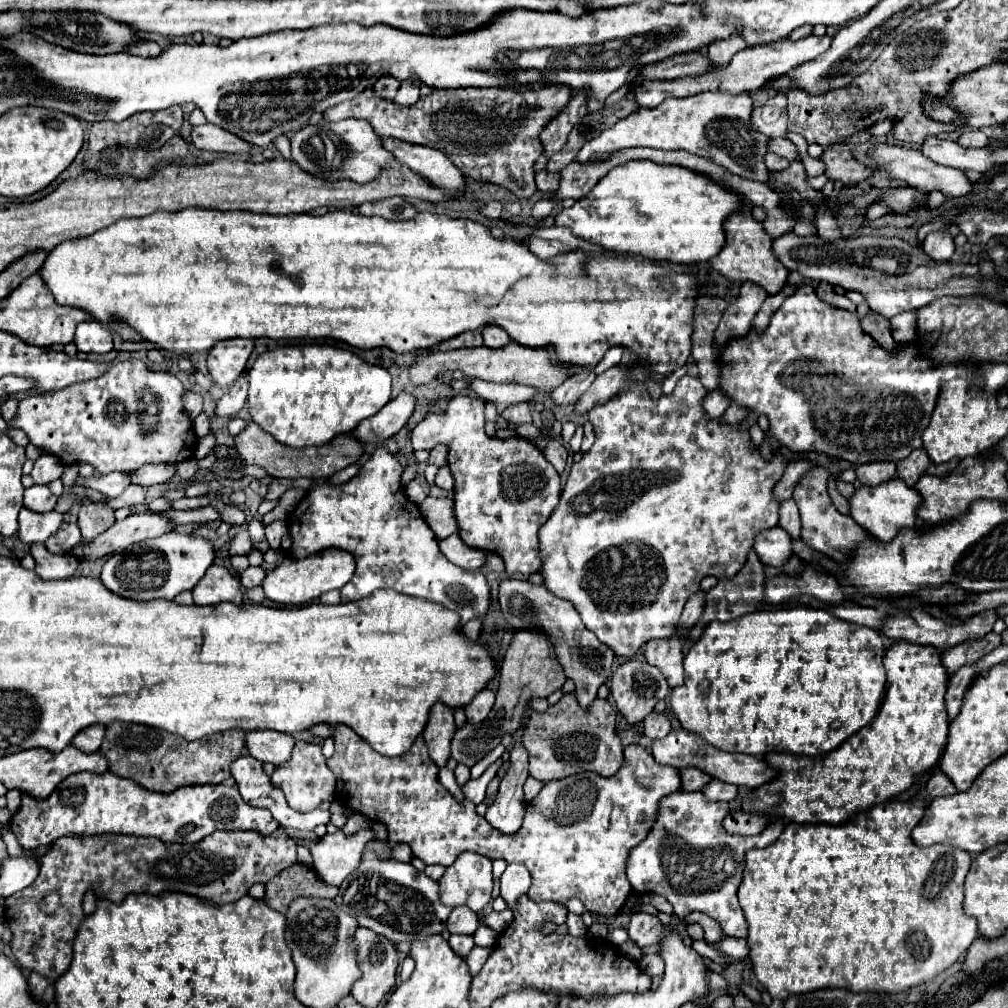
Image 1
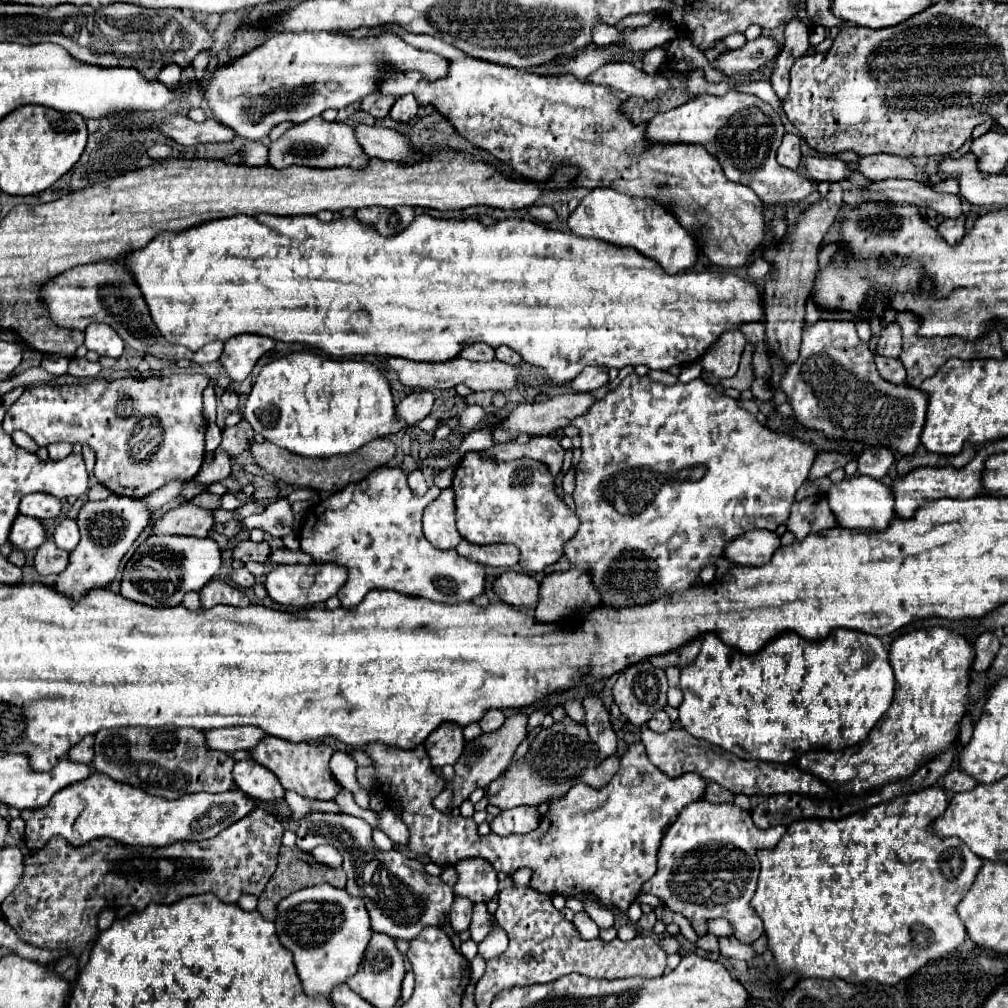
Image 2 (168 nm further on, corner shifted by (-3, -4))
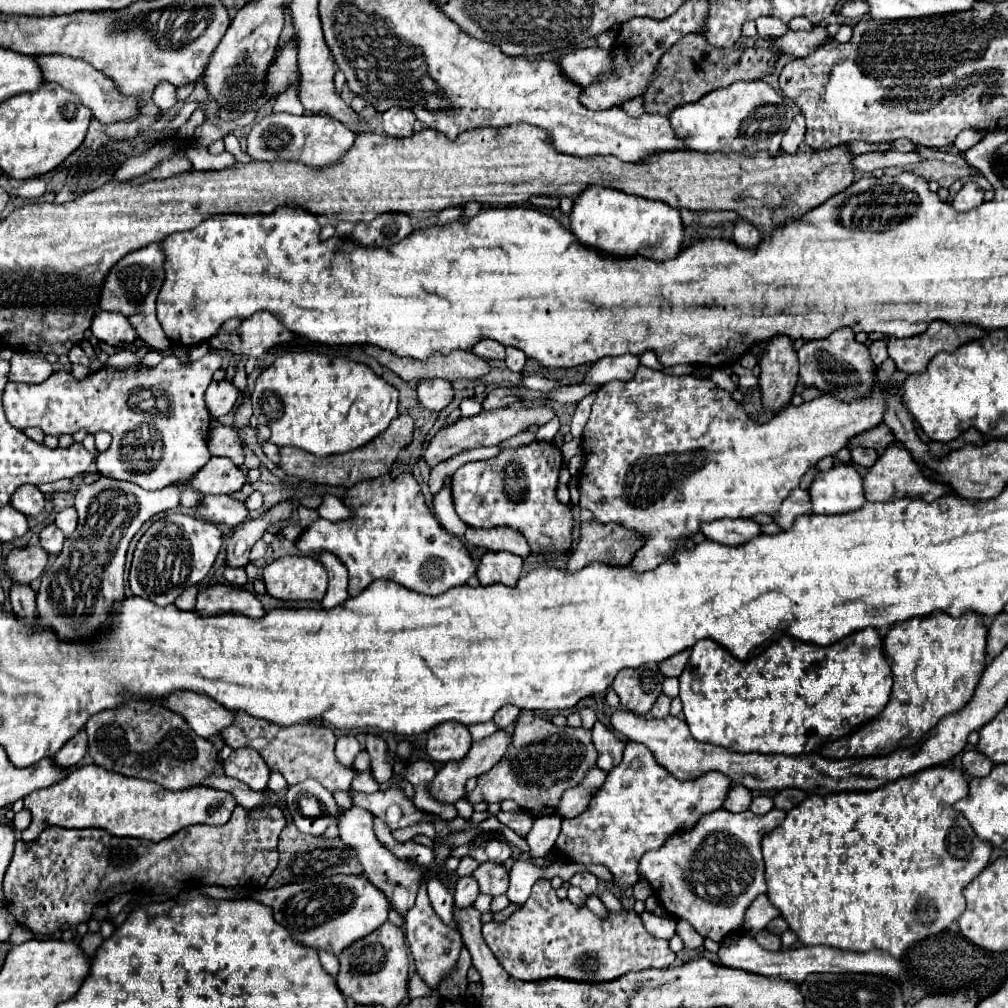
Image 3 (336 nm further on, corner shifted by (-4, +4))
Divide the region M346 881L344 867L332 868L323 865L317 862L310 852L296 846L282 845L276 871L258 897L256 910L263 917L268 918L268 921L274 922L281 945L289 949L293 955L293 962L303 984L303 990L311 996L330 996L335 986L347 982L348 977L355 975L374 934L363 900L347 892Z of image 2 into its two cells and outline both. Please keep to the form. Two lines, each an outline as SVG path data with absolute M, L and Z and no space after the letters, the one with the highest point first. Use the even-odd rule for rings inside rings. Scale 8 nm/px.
M282 845L279 851L276 871L265 886L263 893L259 895L256 910L259 911L263 917L268 918L268 921L274 922L276 905L279 904L279 901L282 901L284 897L288 897L290 893L318 884L328 884L343 889L346 888L346 881L347 877L344 867L339 866L339 868L332 868L331 866L323 865L323 863L317 862L310 852L303 851L296 846L286 847Z
M328 884L307 887L284 897L276 905L274 925L281 945L289 949L293 955L293 962L303 984L303 990L311 996L330 996L335 986L347 982L348 977L355 975L374 934L363 900L349 894L346 888L339 889Z

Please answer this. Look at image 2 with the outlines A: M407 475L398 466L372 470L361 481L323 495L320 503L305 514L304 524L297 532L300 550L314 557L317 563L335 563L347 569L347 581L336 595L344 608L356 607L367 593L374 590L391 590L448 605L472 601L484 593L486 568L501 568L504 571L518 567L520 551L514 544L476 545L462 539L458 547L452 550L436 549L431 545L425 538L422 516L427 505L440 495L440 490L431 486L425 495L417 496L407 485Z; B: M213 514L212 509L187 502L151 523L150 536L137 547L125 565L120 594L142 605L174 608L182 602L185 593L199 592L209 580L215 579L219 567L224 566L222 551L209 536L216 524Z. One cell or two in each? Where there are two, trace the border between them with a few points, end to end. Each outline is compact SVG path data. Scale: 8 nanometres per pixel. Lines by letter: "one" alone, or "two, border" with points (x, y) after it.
A: two, border (456, 549), (460, 555), (469, 560), (479, 562), (485, 568)
B: two, border (150, 535), (167, 533), (208, 536)

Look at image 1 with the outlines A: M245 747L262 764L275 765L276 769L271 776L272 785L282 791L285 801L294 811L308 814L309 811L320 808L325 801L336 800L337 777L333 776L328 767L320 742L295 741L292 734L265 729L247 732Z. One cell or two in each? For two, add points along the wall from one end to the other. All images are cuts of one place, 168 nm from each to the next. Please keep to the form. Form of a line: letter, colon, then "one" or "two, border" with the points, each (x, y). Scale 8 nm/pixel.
A: two, border (296, 741), (290, 759), (285, 764), (280, 764), (276, 767)

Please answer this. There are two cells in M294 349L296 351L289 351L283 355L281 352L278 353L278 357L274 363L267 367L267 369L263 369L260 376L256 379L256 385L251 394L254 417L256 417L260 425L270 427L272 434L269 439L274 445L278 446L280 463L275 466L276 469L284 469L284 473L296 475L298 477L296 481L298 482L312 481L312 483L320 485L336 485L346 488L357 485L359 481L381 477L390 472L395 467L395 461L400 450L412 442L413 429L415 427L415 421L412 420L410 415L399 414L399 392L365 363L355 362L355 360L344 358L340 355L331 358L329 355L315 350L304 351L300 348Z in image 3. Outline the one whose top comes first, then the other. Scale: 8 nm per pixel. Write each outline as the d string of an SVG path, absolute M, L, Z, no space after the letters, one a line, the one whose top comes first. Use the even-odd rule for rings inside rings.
M294 348L278 357L256 379L251 394L253 415L260 425L270 427L270 441L276 446L292 446L313 455L326 457L363 448L380 436L399 415L399 392L377 375L370 366L349 358L331 358L325 353Z
M399 414L396 419L391 421L391 425L388 426L386 431L371 439L363 448L326 457L316 456L292 446L278 446L280 463L275 467L276 469L284 469L284 473L288 473L288 475L296 475L298 482L312 481L312 483L320 485L336 485L346 488L357 485L359 481L381 477L395 467L398 453L413 440L414 424L415 421L412 420L410 415Z

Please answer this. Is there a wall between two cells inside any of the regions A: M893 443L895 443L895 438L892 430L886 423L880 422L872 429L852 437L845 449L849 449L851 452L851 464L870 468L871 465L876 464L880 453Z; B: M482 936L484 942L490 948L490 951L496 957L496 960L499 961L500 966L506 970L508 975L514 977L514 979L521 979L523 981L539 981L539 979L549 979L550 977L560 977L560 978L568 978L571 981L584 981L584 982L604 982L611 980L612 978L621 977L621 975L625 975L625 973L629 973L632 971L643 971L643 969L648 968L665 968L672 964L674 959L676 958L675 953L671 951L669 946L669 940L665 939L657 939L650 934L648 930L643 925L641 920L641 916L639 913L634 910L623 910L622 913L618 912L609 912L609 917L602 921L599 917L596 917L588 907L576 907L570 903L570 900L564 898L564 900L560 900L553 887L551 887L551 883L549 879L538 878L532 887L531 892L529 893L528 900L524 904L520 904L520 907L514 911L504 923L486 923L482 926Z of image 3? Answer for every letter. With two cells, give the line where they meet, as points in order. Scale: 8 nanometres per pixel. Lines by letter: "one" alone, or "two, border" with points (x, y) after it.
A: two, border (851, 452), (861, 446), (874, 448), (879, 453)
B: one

